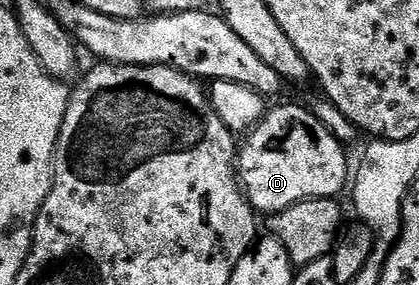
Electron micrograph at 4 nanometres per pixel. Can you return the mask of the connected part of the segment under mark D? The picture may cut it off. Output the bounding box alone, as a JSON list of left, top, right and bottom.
[235,106,351,216]

